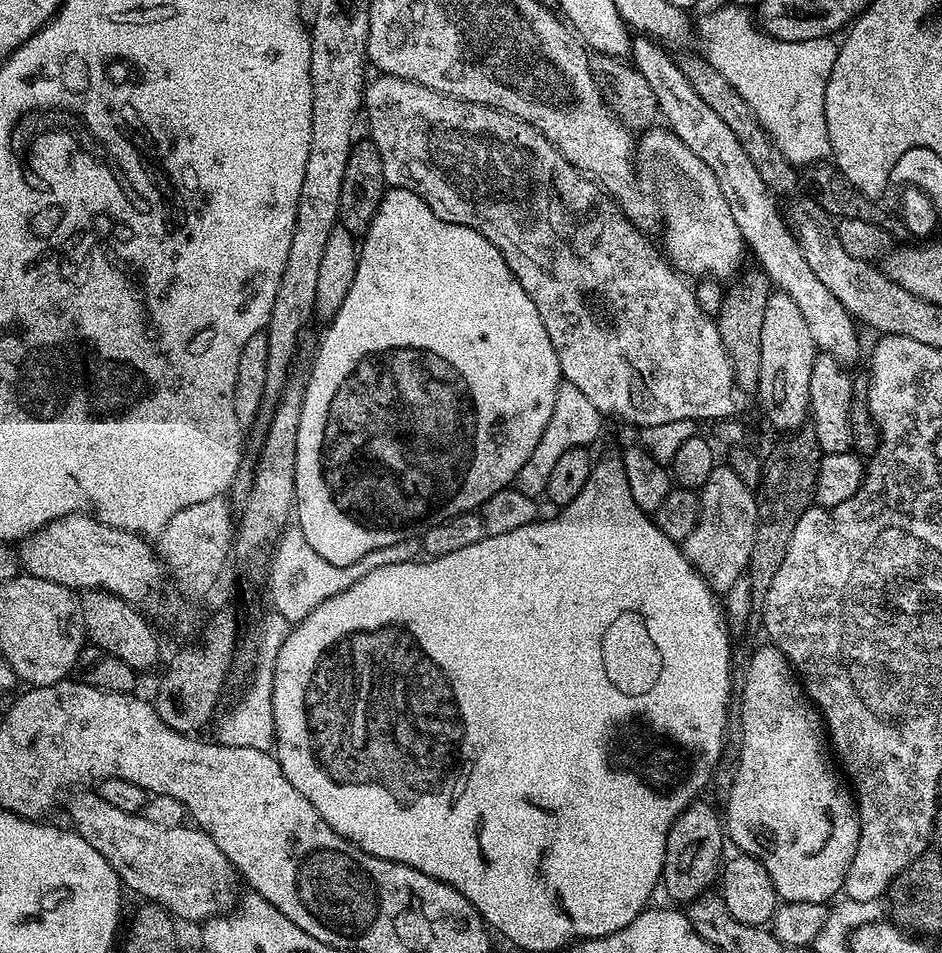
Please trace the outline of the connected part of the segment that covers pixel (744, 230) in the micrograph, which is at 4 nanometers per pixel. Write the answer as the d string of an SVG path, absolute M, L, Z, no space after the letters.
M637 35L631 41L630 60L642 78L650 82L650 90L654 90L656 107L663 123L713 171L747 249L751 255L753 252L757 256L757 265L767 274L769 283L777 291L794 299L802 318L806 318L806 324L810 327L812 343L823 355L833 357L843 366L850 366L860 354L857 323L811 269L791 225L774 200L773 191L762 180L738 138L734 138L730 126L726 126L726 122L722 122L722 118L718 118L718 114L714 114L714 110L698 98L694 86L686 82L679 63L671 60L659 47L663 48L655 39Z

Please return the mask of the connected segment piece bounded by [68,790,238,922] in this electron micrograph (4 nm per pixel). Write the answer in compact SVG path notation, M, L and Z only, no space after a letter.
M88 790L77 791L80 793L68 804L68 812L76 823L73 824L74 830L79 836L86 838L86 842L90 842L90 846L94 846L94 850L98 850L98 854L106 858L106 862L110 862L110 866L118 874L121 885L127 891L129 888L130 891L144 896L140 898L145 901L161 904L177 921L203 922L227 913L233 907L238 898L238 895L236 896L238 873L226 858L226 854L222 854L222 850L218 850L218 846L214 846L212 839L205 832L201 832L199 827L158 826L158 822L150 822L143 814L118 810L118 806L110 806L110 802L106 802L95 791L84 791Z

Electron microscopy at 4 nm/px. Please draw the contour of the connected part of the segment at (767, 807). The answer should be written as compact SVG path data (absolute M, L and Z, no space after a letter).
M759 647L750 658L745 674L745 688L738 696L741 756L733 786L726 793L727 839L731 843L733 840L743 855L762 862L781 901L827 905L833 899L831 896L843 889L850 862L854 862L854 850L858 850L860 816L856 813L856 801L847 787L840 788L842 776L830 747L826 725L816 705L808 699L792 663L780 653L780 649Z

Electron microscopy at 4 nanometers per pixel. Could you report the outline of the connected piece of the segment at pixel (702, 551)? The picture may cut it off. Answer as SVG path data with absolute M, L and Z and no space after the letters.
M716 466L698 495L700 517L682 541L682 551L713 593L725 594L742 579L748 567L758 522L758 496L727 466Z

